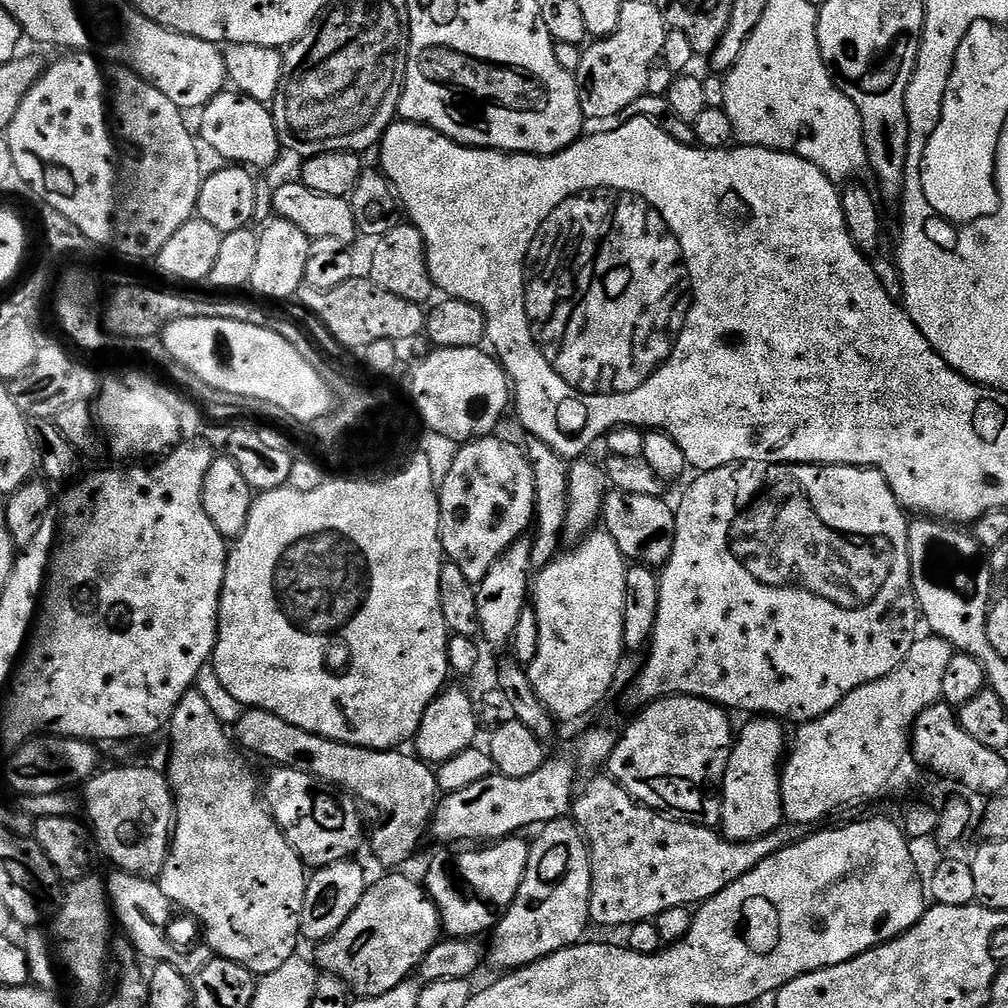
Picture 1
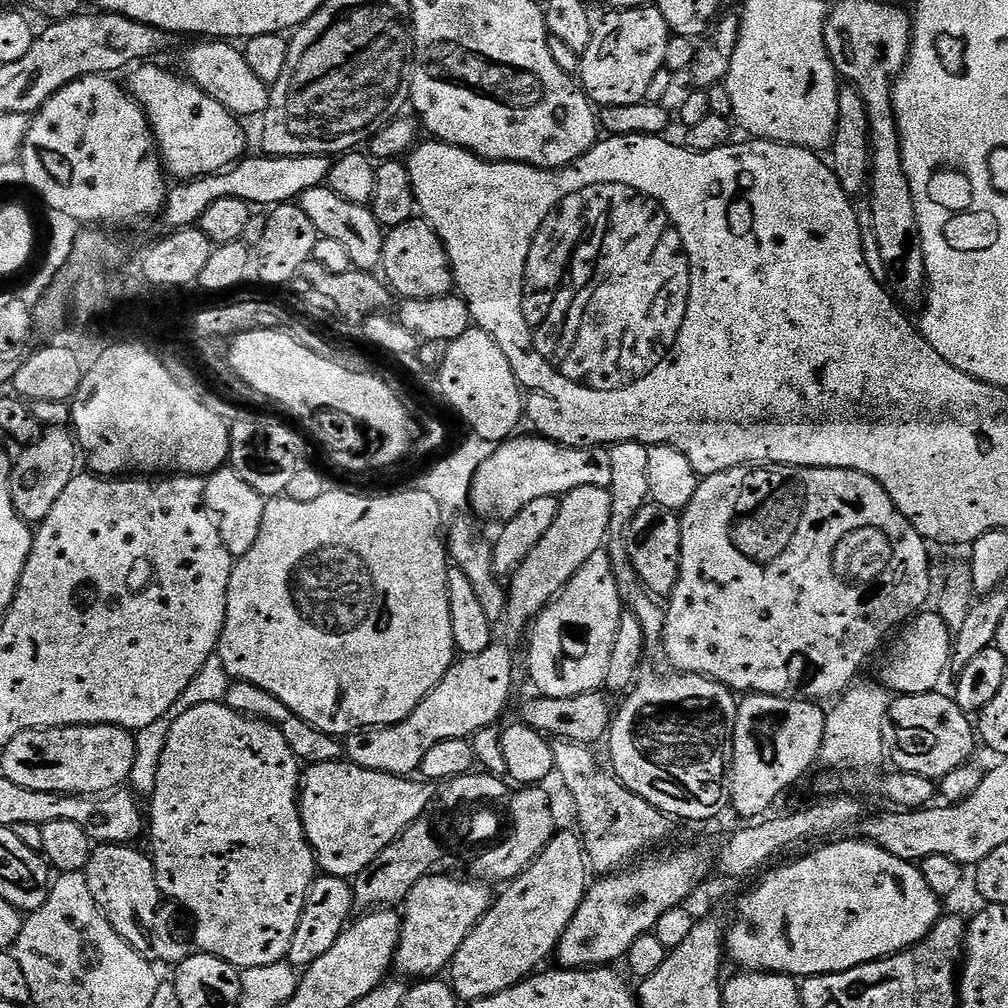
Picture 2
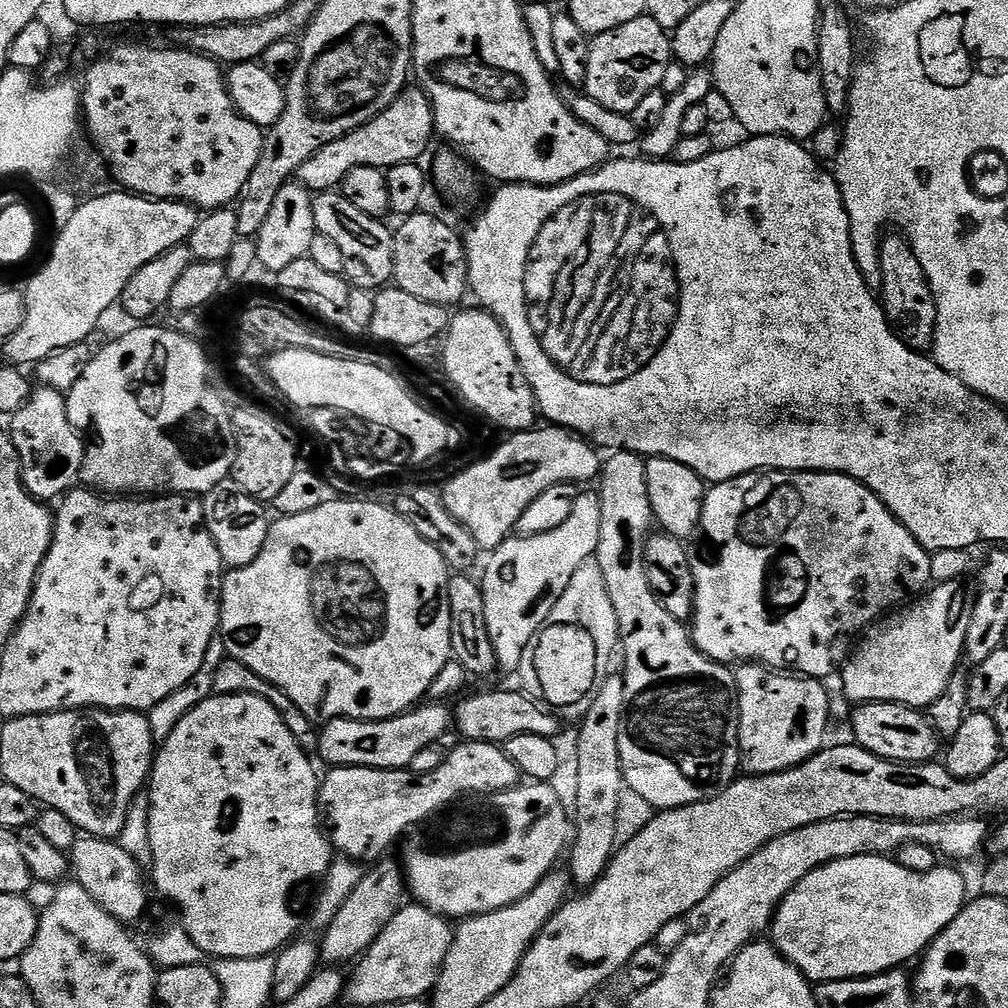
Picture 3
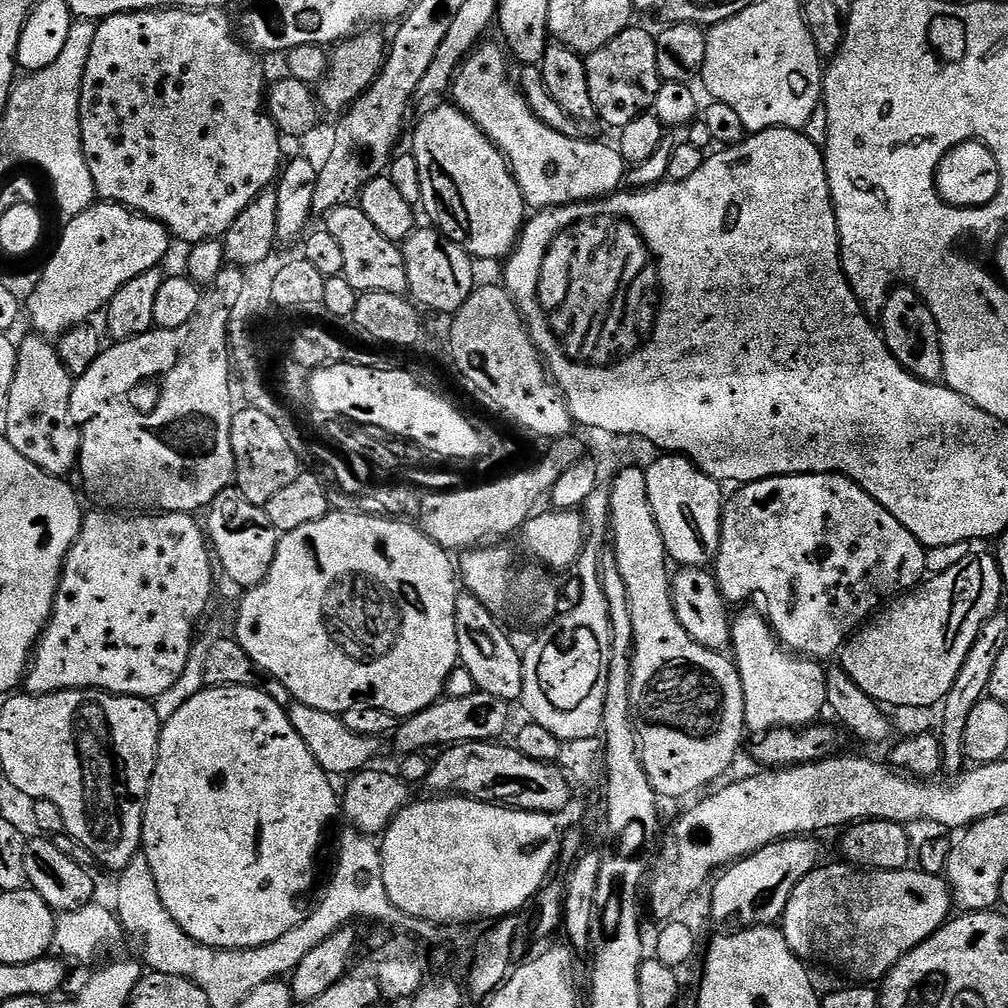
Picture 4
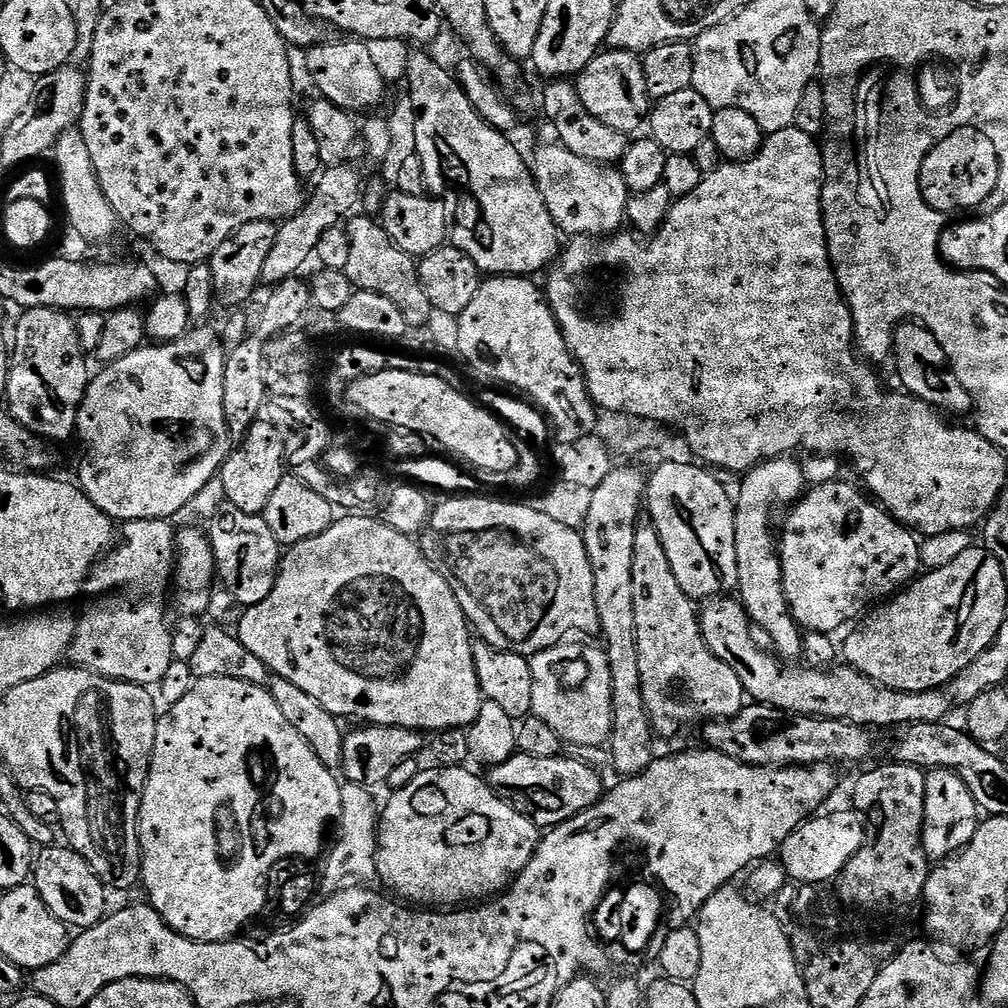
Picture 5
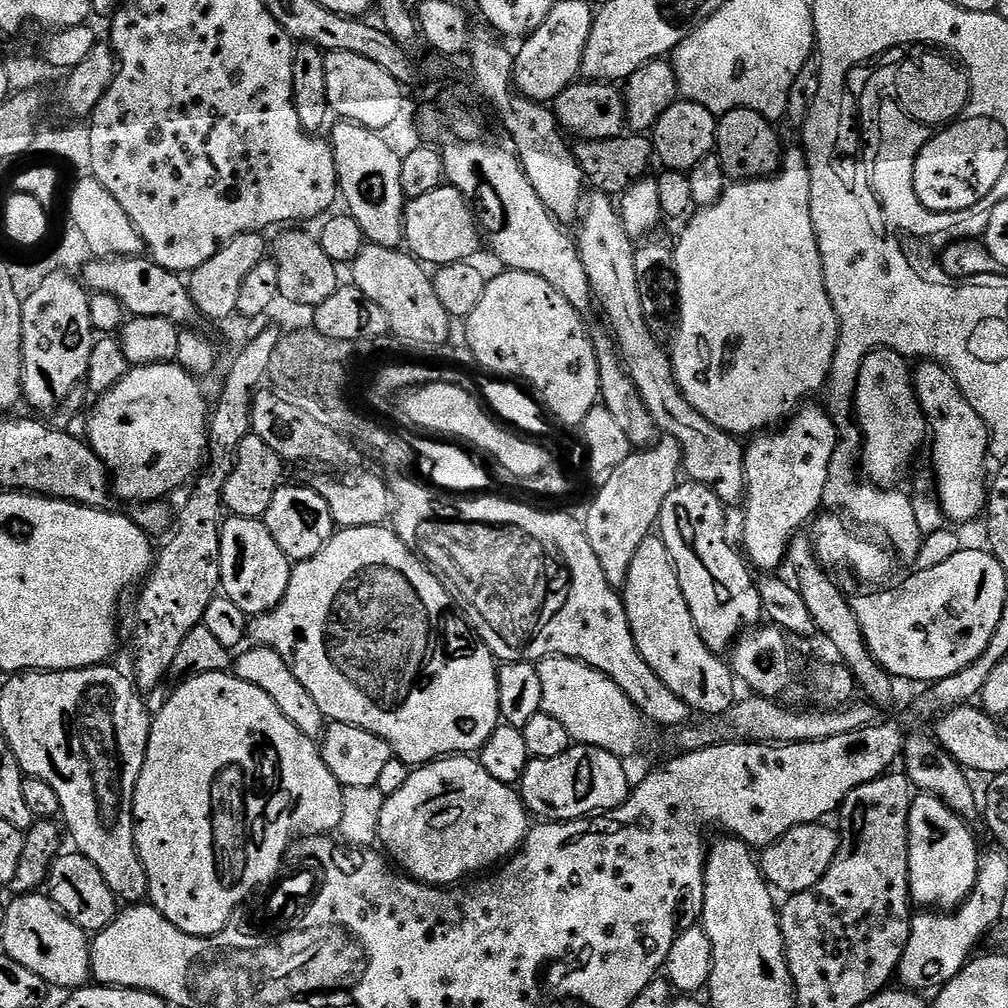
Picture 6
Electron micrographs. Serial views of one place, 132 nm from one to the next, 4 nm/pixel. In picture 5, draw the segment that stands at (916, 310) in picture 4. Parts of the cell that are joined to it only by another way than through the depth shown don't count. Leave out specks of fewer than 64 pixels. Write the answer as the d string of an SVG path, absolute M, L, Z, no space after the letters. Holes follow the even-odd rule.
M905 322L897 325L892 342L896 372L900 375L899 387L903 391L952 418L960 418L956 416L964 416L973 411L971 394L964 389L962 382L958 382L958 374L954 374L946 358L946 350L938 346L938 338L934 338L934 334L930 334L930 330L926 330L924 324Z

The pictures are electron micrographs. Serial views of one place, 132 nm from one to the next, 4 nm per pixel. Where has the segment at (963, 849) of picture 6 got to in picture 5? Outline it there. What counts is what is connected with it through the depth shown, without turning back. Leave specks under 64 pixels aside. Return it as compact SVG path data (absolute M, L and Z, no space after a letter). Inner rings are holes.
M945 768L931 769L925 775L926 802L924 803L924 825L922 826L922 846L929 861L939 862L955 856L974 838L976 826L982 813L976 807L966 782Z

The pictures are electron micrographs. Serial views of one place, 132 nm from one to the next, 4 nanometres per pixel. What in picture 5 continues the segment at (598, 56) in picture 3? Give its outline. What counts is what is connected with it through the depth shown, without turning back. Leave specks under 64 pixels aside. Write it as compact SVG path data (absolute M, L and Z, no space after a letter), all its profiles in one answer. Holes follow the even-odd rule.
M604 50L595 56L574 80L580 107L610 130L636 134L650 116L650 97L641 57L635 52Z

